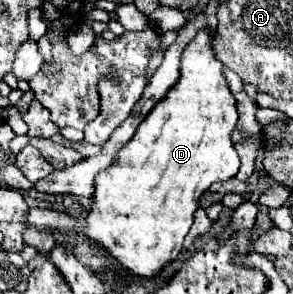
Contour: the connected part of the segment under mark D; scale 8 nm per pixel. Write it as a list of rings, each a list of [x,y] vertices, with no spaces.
[[[200,29],[184,49],[176,85],[140,123],[130,143],[120,149],[118,161],[96,177],[96,201],[86,221],[76,221],[67,213],[30,207],[26,223],[76,229],[102,243],[132,273],[144,277],[158,275],[168,261],[176,259],[192,227],[200,195],[214,181],[232,179],[240,167],[230,139],[238,121],[236,99],[224,77],[224,65],[214,55],[214,39],[216,31]]]

